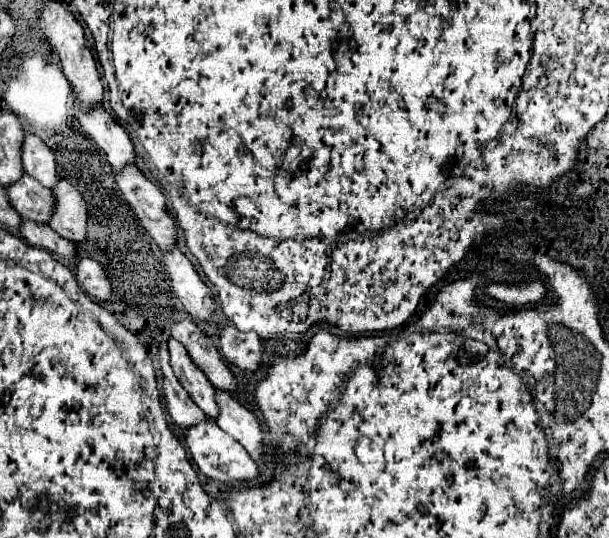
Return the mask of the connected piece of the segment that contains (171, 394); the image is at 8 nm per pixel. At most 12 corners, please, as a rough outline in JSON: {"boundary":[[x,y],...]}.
{"boundary":[[168,346],[158,348],[166,410],[180,428],[206,420],[170,368]]}

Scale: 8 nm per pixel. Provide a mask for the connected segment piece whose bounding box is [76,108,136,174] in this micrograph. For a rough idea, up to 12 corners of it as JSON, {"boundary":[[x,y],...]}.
{"boundary":[[104,110],[76,118],[112,174],[136,166],[126,130]]}

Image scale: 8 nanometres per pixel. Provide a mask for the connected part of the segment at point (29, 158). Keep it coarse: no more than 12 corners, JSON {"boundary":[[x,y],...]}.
{"boundary":[[26,134],[22,162],[42,186],[58,184],[52,150]]}

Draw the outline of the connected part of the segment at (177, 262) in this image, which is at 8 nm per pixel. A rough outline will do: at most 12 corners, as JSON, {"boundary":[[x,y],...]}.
{"boundary":[[174,248],[162,252],[172,292],[198,322],[208,322],[216,300]]}

